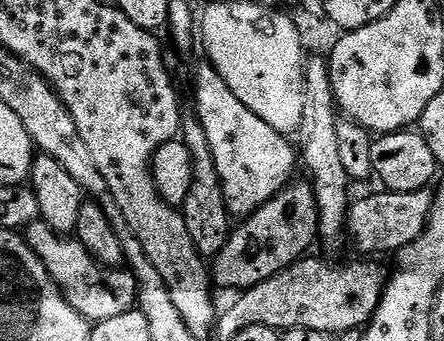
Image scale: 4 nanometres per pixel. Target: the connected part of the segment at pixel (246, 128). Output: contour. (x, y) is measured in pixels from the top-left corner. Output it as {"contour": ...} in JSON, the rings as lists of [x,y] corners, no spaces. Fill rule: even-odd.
{"contour":[[[204,65],[195,75],[193,113],[209,137],[209,147],[223,186],[223,196],[232,216],[252,215],[292,182],[295,163],[297,167],[297,151],[292,140],[273,129],[273,125],[265,125],[257,113],[245,109],[245,105],[237,101],[233,89],[225,85],[221,73],[217,73],[213,66]]]}

